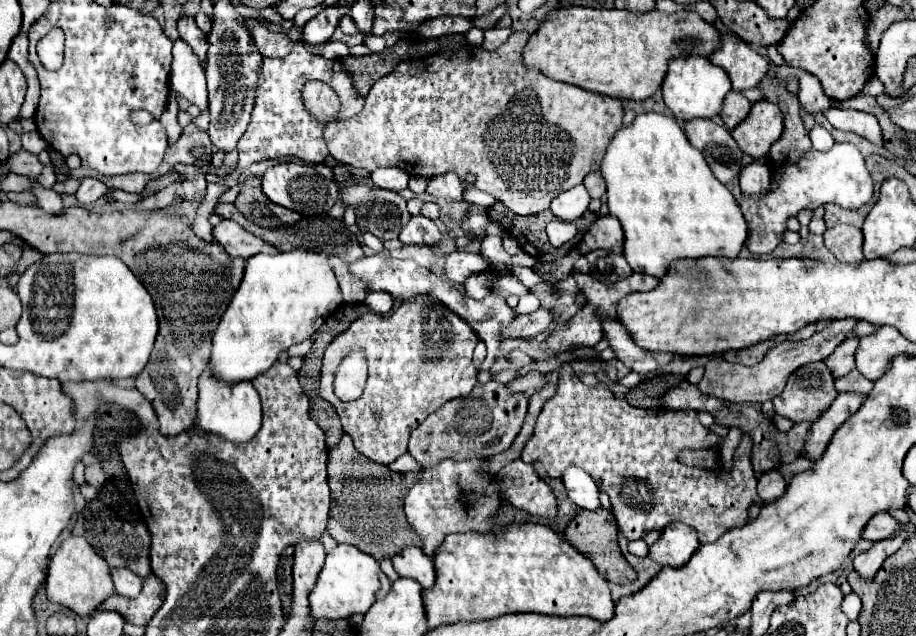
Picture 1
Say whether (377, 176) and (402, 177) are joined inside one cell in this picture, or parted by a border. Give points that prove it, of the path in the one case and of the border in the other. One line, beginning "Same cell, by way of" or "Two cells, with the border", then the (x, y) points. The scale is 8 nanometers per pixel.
Same cell, by way of (389, 176)

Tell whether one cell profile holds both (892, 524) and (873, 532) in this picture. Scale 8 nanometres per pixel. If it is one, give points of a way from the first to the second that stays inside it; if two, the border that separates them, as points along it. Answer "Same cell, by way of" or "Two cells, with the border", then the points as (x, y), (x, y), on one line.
Same cell, by way of (883, 532)

